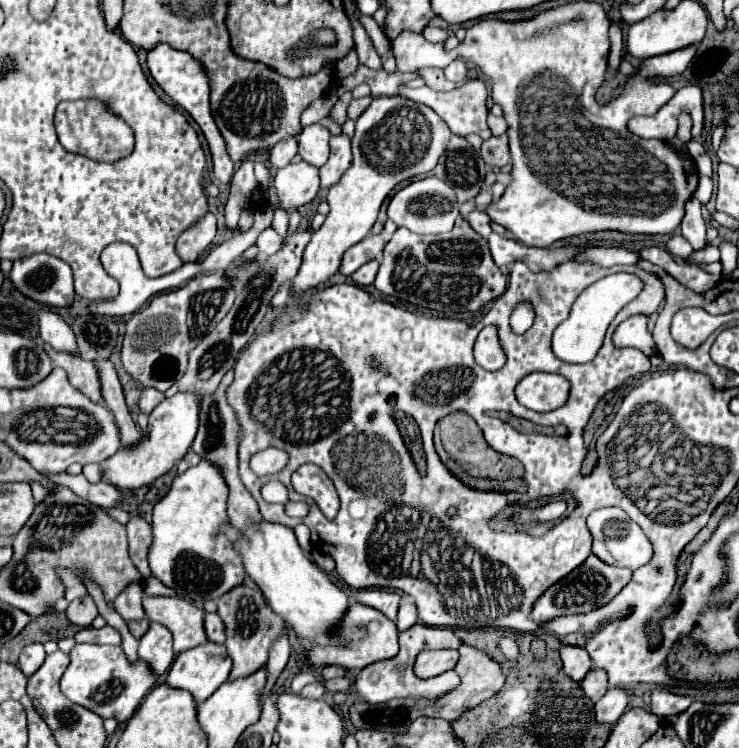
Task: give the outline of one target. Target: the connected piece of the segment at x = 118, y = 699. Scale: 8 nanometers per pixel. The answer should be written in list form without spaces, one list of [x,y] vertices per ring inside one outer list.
[[[76,644],[70,652],[70,664],[60,680],[62,694],[102,718],[114,718],[118,724],[132,718],[148,690],[154,686],[156,678],[150,668],[138,660],[130,664],[120,646],[100,646],[100,644]]]

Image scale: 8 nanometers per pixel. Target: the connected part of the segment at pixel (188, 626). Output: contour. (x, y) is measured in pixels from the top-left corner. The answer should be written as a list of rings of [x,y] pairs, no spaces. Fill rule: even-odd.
[[[144,596],[142,604],[150,622],[158,622],[172,632],[176,652],[206,642],[202,608],[178,596]]]

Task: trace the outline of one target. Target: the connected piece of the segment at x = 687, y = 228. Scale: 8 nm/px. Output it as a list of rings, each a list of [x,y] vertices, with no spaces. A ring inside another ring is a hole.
[[[694,196],[686,202],[686,214],[684,214],[684,220],[680,224],[680,232],[690,242],[702,242],[702,244],[706,244],[706,238],[704,238],[706,224],[704,224],[704,218],[700,214],[700,208],[702,208],[702,204]]]

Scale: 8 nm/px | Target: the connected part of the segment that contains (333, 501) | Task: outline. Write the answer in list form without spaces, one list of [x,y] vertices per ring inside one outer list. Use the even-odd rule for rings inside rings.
[[[304,464],[292,474],[292,486],[298,494],[312,498],[328,520],[334,520],[340,510],[340,500],[332,480],[316,466]]]

